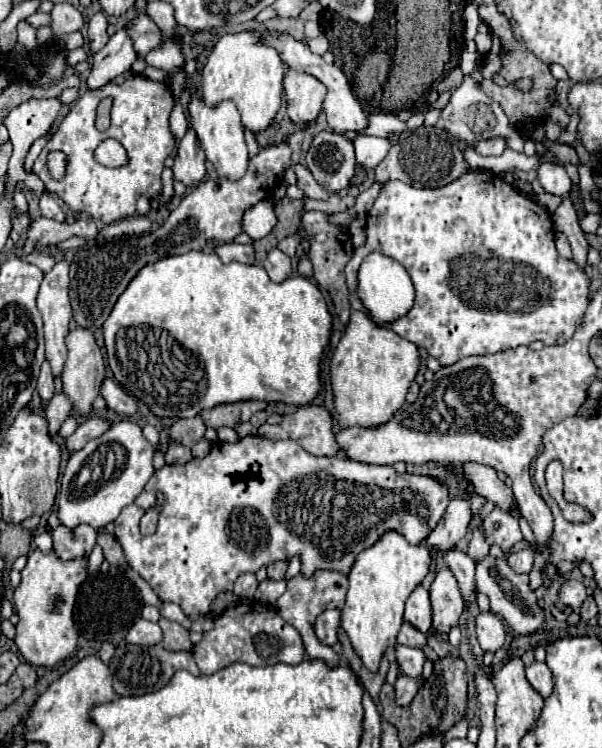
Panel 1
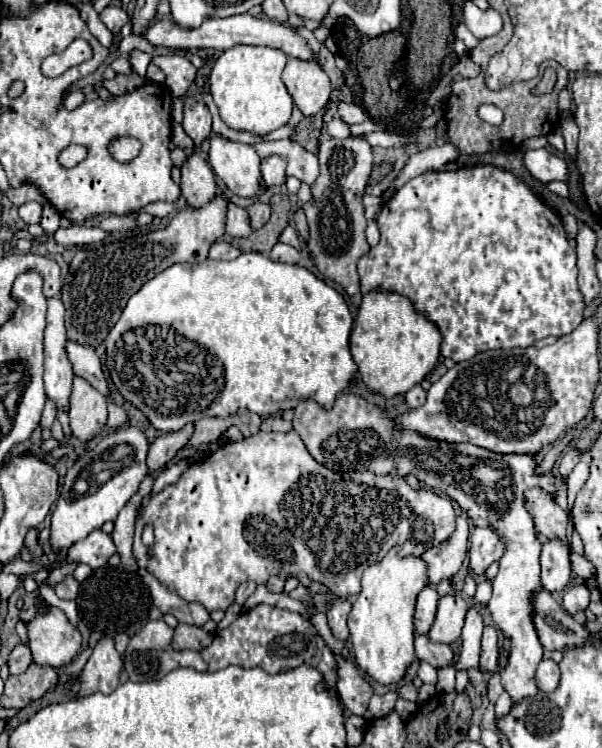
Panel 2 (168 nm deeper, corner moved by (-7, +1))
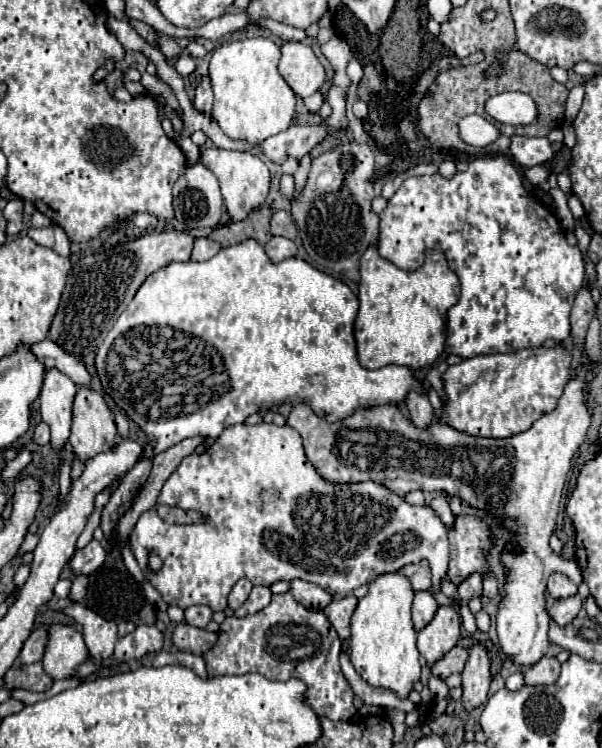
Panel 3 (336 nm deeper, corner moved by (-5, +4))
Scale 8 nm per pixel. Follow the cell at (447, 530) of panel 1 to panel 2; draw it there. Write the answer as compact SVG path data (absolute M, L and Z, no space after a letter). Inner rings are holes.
M457 516L457 528L451 534L443 546L433 546L427 550L421 558L429 566L429 584L439 584L441 580L447 580L455 576L467 556L467 544L469 544L469 524L467 518Z

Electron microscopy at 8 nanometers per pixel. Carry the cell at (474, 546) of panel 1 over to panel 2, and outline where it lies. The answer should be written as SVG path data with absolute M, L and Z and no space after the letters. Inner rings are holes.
M481 576L479 578L479 586L477 586L477 594L475 594L475 602L481 604L481 606L485 606L489 598L491 598L491 580L485 578L485 576Z

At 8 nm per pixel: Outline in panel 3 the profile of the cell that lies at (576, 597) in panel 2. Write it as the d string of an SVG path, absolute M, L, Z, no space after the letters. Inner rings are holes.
M573 595L573 597L567 597L567 599L559 599L559 601L555 601L551 607L549 607L549 617L559 625L559 627L565 627L565 625L569 625L575 617L577 617L577 613L579 613L579 609L583 607L583 603L581 603L581 599L579 599L579 595Z

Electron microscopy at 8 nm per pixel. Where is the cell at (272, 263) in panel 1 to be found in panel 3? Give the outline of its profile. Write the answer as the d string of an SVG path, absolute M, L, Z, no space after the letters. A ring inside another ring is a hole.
M271 237L271 241L265 245L265 253L273 263L279 263L283 259L297 255L297 245L291 239L285 237Z

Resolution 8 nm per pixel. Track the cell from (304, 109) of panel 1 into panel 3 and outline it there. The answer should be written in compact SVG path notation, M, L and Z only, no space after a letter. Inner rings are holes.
M287 41L281 45L279 73L299 97L309 97L325 83L325 69L307 43Z

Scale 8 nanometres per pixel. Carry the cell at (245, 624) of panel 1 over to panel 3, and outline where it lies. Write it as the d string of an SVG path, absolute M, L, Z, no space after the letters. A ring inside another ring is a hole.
M283 593L273 595L271 603L255 615L243 619L227 617L219 627L219 641L203 657L209 677L259 673L277 681L287 681L291 677L301 679L307 685L305 703L309 703L319 717L349 721L357 709L353 707L353 691L341 675L339 653L341 639L333 631L329 619L325 619L325 613L309 611L297 603L291 593ZM275 667L279 667L277 675L273 675Z

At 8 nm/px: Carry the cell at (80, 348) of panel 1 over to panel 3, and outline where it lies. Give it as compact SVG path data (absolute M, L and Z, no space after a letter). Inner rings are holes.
M79 387L73 401L73 429L69 439L73 455L85 463L101 451L111 451L117 445L117 435L113 413L103 397L89 387Z

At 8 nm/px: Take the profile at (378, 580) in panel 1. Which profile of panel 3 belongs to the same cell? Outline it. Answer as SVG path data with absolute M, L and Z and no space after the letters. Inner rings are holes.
M399 573L379 575L369 585L369 593L359 599L359 605L351 617L349 657L353 667L371 687L389 689L399 699L409 697L415 681L421 677L415 629L411 623L411 601L413 589L407 577Z

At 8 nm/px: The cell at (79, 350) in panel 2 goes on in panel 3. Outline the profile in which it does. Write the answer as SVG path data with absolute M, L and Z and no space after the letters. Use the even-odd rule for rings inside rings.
M49 337L39 341L39 343L35 343L35 345L31 345L29 351L33 351L33 355L37 355L37 359L45 365L45 369L59 369L65 375L69 375L75 385L89 385L91 377L87 373L85 365L77 357L65 353Z

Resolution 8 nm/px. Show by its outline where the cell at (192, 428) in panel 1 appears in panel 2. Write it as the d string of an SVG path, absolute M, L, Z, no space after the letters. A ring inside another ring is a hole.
M189 422L187 426L183 426L177 432L169 432L165 436L159 436L149 448L149 456L147 456L149 474L167 466L177 456L177 452L191 440L193 432L195 432L195 426Z

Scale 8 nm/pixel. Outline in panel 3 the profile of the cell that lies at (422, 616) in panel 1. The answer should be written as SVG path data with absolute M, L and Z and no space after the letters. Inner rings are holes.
M417 591L415 599L413 599L413 623L415 623L415 631L421 631L435 615L435 611L439 609L435 597L431 591Z

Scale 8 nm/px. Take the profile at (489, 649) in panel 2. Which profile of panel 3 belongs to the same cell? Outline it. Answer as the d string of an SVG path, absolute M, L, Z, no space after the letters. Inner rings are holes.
M475 645L469 649L469 659L463 669L463 697L461 703L467 713L471 713L475 707L483 705L487 701L487 691L491 683L489 675L489 655L481 645Z

